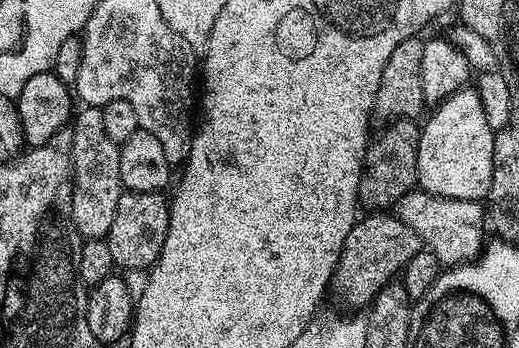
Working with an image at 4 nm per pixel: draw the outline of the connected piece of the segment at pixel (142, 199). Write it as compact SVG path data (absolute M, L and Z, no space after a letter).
M126 190L120 196L120 204L116 204L116 217L112 220L112 228L108 228L105 240L112 252L112 260L119 271L149 271L158 263L162 255L164 240L170 227L170 202L162 192L136 192Z

